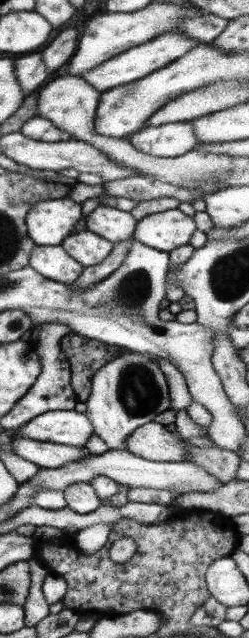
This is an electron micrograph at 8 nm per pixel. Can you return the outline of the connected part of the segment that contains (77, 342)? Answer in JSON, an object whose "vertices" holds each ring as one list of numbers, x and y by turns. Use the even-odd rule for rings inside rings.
{"vertices":[[72,332,62,338,61,349,69,359,71,385,79,402,89,399,93,374,125,352,117,346,102,344,101,341,86,339]]}

